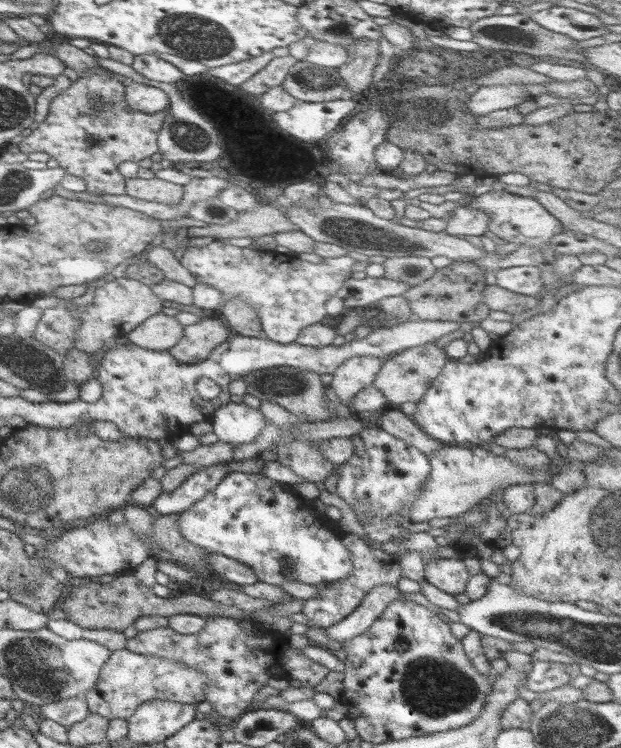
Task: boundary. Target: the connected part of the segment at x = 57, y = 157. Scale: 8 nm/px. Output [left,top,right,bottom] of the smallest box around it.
[18,74,168,195]

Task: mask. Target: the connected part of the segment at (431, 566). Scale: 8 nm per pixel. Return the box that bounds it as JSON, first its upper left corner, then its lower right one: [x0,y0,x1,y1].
[424,558,470,595]

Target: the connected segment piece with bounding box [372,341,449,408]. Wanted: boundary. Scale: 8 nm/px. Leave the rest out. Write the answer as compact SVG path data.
M433 341L407 348L384 359L372 384L375 390L381 390L381 394L387 400L388 408L397 408L403 402L416 403L425 394L428 385L441 372L448 359L444 351L439 349Z

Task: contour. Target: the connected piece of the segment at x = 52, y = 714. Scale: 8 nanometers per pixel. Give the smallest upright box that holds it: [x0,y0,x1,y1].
[40,695,89,728]

